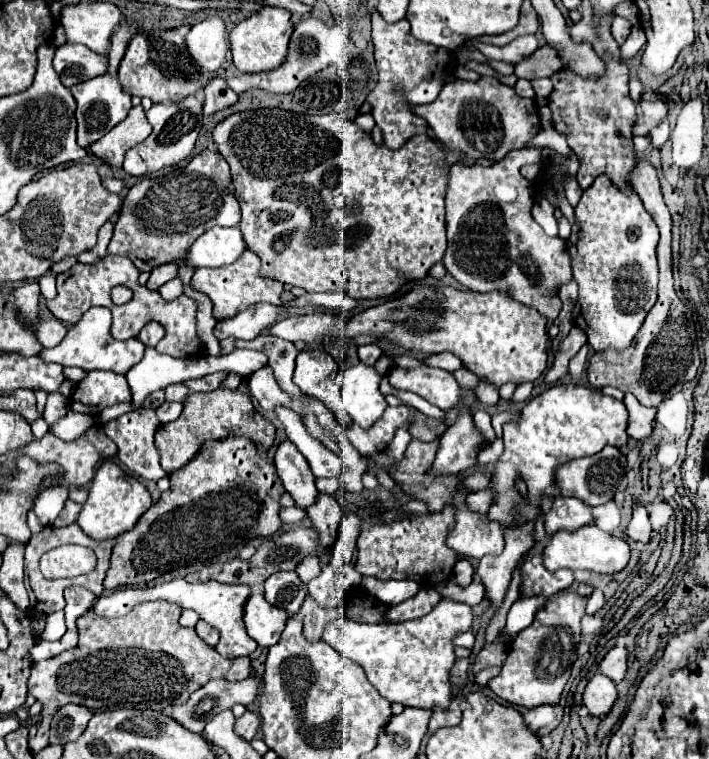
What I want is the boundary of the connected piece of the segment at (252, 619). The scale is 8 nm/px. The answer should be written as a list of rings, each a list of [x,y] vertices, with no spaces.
[[[255,592],[247,598],[243,608],[243,620],[247,626],[247,634],[263,648],[269,648],[279,642],[279,636],[285,628],[285,620],[289,614],[285,610],[277,610],[265,600],[263,592]]]

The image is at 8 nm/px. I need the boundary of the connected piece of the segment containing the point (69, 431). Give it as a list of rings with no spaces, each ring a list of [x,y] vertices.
[[[69,410],[67,416],[61,418],[61,420],[55,424],[53,432],[55,432],[59,438],[63,438],[63,440],[75,440],[75,438],[81,438],[89,428],[93,428],[93,424],[97,424],[93,416],[89,416],[89,414],[79,414],[79,412]]]

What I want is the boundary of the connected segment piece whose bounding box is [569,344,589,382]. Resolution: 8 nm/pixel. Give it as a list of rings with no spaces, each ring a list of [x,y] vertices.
[[[585,344],[569,362],[569,374],[573,378],[573,382],[579,382],[581,380],[581,374],[585,372],[585,366],[587,366],[587,352],[589,352],[589,346]]]

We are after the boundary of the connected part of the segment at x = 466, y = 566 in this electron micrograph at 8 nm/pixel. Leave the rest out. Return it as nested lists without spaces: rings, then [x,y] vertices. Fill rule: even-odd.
[[[464,557],[456,562],[451,579],[459,586],[468,586],[473,579],[473,567]]]

